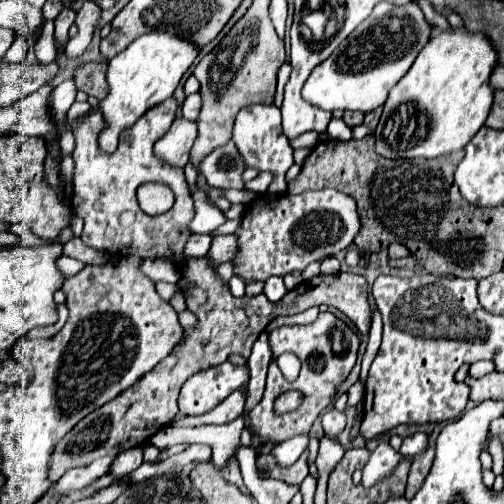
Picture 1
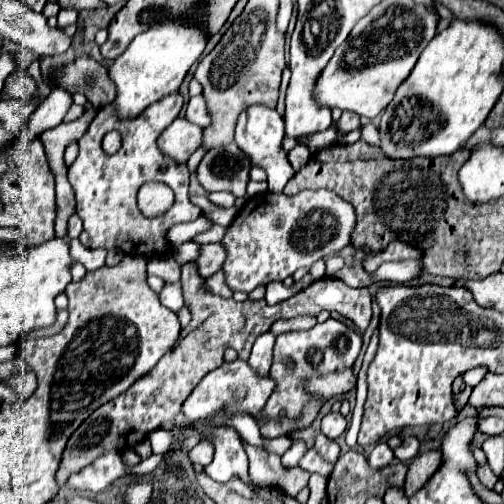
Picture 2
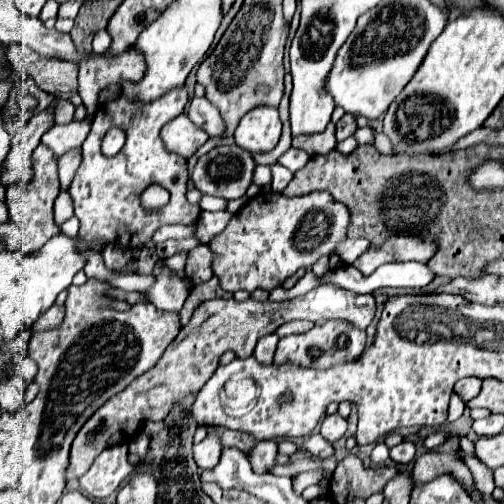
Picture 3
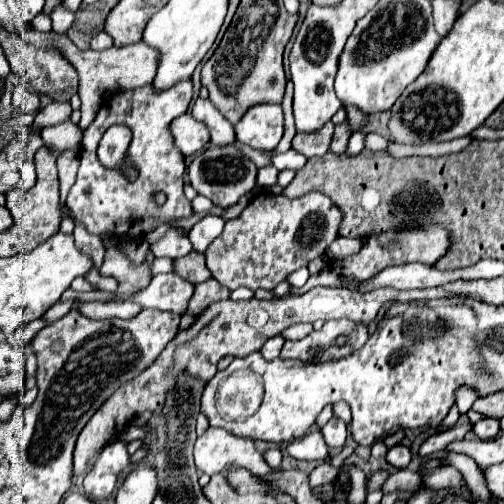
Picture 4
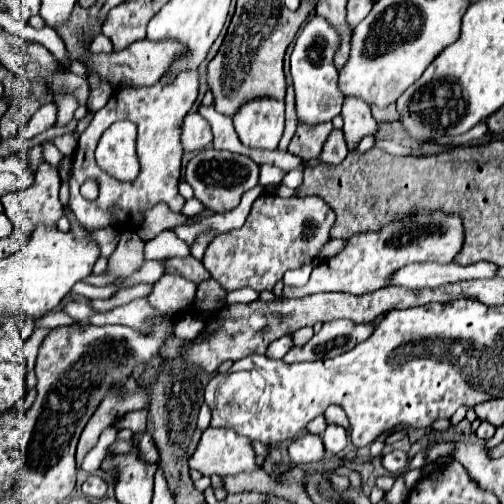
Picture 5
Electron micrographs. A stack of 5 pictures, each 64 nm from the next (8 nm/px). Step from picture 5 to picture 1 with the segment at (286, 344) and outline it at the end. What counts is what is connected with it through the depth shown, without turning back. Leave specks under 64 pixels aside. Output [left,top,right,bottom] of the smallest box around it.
[246,332,272,412]

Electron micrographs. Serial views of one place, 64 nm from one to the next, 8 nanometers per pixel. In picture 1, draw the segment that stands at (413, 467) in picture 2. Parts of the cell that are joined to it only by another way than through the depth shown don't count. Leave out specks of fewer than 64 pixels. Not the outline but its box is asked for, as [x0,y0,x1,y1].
[404,448,434,500]

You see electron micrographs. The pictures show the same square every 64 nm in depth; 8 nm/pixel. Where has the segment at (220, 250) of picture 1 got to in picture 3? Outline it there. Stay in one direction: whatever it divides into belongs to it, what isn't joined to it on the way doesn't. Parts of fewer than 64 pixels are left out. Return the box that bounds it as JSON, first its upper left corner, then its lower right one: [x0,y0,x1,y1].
[184,246,212,284]

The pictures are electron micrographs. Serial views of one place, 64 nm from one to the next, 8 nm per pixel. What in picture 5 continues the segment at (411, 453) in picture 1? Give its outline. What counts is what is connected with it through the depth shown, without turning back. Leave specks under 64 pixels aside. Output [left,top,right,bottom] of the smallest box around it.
[382,450,408,474]

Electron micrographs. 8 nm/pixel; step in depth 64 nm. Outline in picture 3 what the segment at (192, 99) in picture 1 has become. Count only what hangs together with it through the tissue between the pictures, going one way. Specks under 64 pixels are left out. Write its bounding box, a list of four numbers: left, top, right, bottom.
[188,98,224,138]

